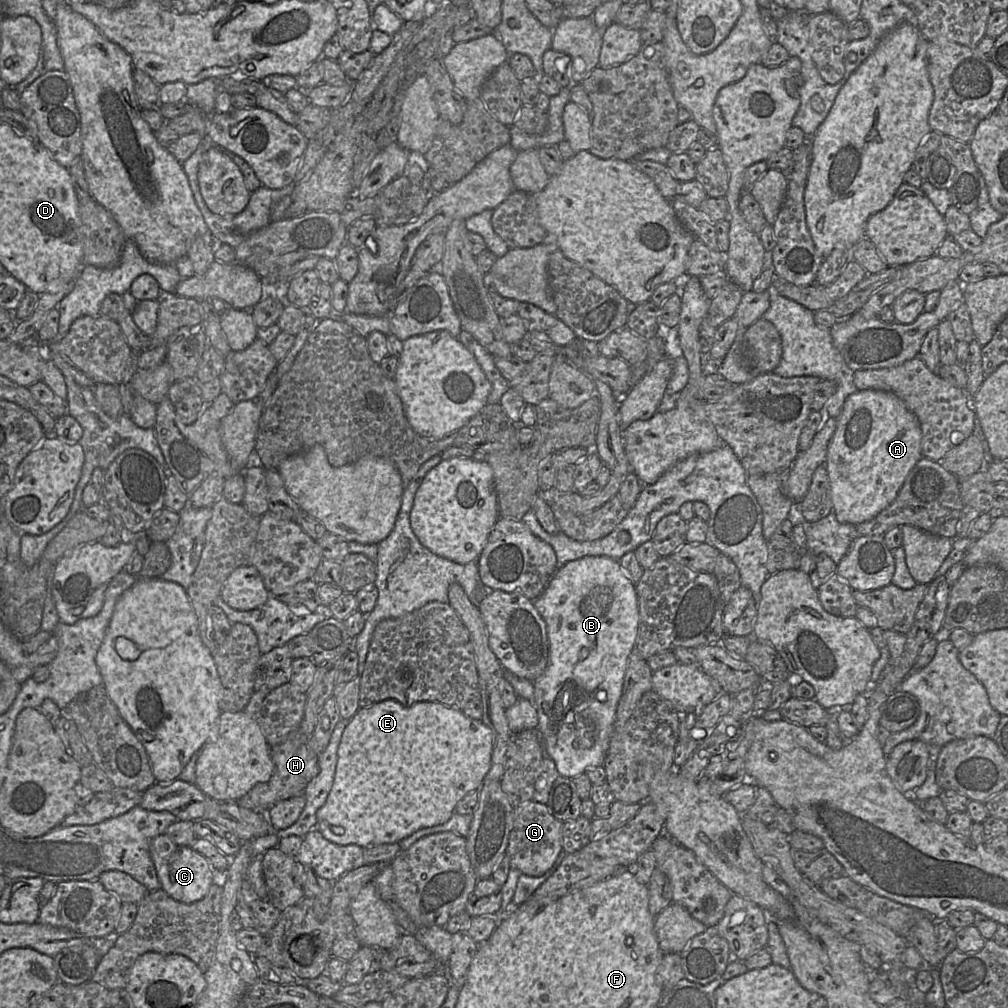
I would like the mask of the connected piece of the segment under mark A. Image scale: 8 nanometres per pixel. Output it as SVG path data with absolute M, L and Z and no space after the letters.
M862 390L851 394L837 418L836 430L828 444L827 470L833 512L840 523L858 525L876 517L897 497L905 479L922 458L922 431L917 416L894 393Z

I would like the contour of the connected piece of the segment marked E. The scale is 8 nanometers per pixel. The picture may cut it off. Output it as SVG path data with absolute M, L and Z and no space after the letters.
M389 699L369 707L360 708L350 719L338 748L338 759L333 787L325 804L317 812L315 830L319 830L330 842L337 845L355 844L363 848L399 843L420 829L437 826L447 822L455 813L457 803L472 791L479 791L484 778L491 768L494 747L492 731L481 721L467 717L463 711L453 709L438 702L418 702L411 707Z

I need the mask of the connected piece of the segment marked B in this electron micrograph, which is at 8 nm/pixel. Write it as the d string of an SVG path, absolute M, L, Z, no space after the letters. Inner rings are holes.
M586 556L574 561L570 561L564 566L558 568L544 592L538 599L534 601L534 605L546 622L549 649L548 667L543 675L534 682L535 706L539 718L538 729L544 735L547 751L554 760L560 776L573 779L581 774L584 774L591 768L603 766L606 759L610 739L614 732L617 706L623 692L624 677L628 659L633 649L635 649L637 640L639 607L635 583L624 572L619 561L607 556ZM601 690L606 692L606 700L604 702L597 699L597 693Z

